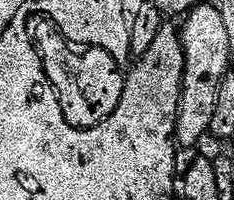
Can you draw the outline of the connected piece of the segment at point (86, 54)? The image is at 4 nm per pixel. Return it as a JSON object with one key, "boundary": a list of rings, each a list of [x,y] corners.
{"boundary":[[[36,17],[30,23],[29,31],[33,47],[63,109],[64,119],[74,130],[89,130],[105,122],[121,100],[124,69],[103,49],[84,47],[79,51],[67,41],[54,22],[44,17]]]}

